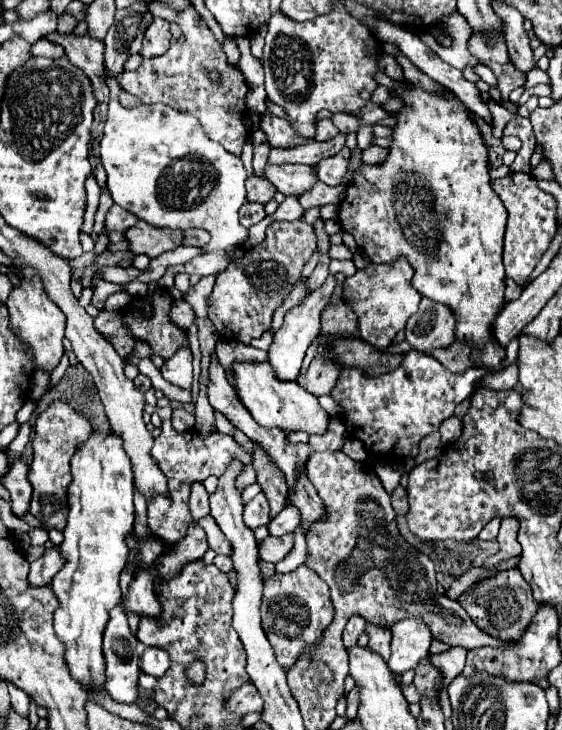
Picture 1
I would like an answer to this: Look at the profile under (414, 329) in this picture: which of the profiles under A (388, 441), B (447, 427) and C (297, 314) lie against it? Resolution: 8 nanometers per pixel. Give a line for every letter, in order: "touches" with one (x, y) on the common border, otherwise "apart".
A: touches (421, 351)
B: apart
C: apart

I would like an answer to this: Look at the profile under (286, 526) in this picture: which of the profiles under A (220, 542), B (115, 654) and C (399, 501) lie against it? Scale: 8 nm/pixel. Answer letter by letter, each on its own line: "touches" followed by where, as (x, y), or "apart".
A: apart
B: apart
C: apart

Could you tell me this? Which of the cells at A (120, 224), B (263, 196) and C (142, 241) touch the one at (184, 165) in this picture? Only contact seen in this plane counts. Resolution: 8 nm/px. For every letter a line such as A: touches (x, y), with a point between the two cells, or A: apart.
A: touches (128, 210)
B: touches (246, 188)
C: touches (162, 227)

